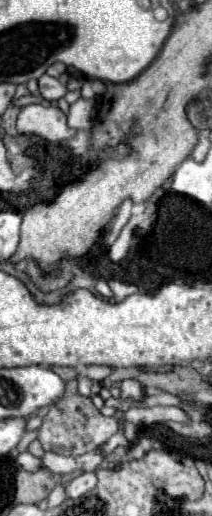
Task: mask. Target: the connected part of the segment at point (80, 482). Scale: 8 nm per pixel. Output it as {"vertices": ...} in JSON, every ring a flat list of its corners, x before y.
{"vertices":[[82,473,66,485,66,497,68,499,78,499,94,487,96,487,96,475,94,473]]}

